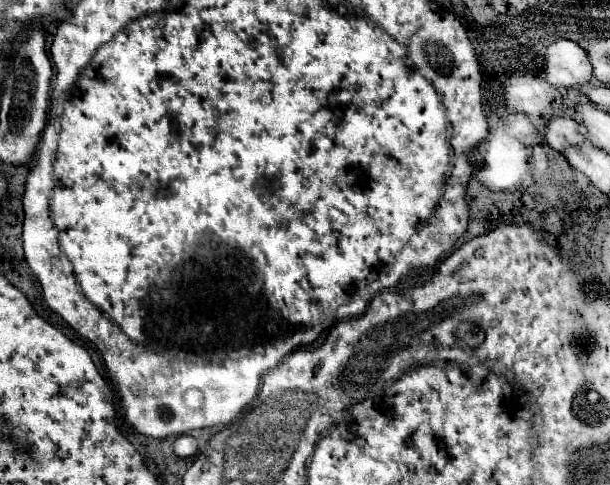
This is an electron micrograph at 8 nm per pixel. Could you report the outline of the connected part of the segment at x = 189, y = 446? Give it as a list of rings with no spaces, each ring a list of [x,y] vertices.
[[[179,435],[173,443],[173,449],[179,457],[191,457],[197,451],[197,439],[191,435]]]

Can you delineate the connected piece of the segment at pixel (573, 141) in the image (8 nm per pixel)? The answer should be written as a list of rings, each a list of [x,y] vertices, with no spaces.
[[[559,117],[559,119],[551,119],[547,123],[547,131],[545,131],[545,139],[547,145],[551,145],[557,151],[565,151],[565,147],[579,147],[585,141],[585,133],[581,129],[581,125],[577,121],[573,121],[571,117]]]

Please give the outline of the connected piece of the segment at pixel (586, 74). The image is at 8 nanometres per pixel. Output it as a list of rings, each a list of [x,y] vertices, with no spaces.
[[[569,39],[551,43],[545,51],[545,67],[539,71],[551,85],[577,89],[593,79],[593,69],[587,53]]]

